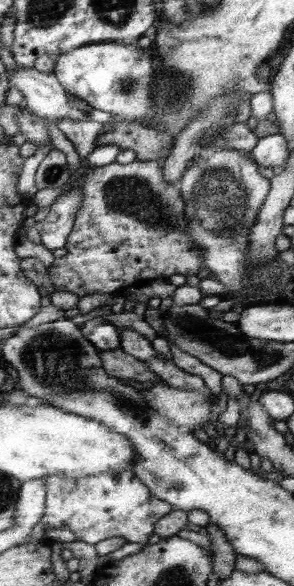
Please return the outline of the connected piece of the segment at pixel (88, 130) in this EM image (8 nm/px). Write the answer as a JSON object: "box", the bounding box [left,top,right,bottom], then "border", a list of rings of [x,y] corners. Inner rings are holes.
{"box":[53,120,103,163],"border":[[[64,120],[53,125],[57,125],[67,140],[73,143],[81,162],[85,163],[89,154],[98,147],[96,141],[103,125],[100,122]]]}

